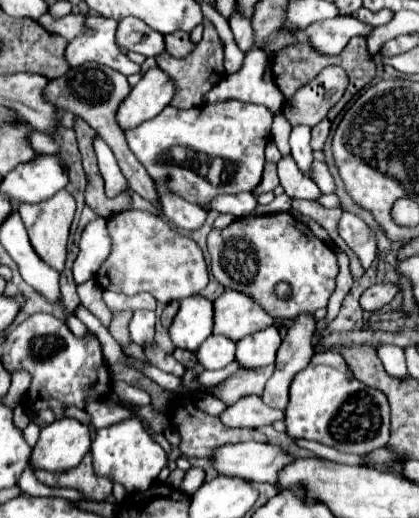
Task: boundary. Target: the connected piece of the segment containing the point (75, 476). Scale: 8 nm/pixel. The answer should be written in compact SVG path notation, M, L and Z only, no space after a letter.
M87 454L75 468L67 470L65 474L49 474L45 470L35 470L35 476L51 488L73 488L81 492L87 500L95 502L107 500L111 496L111 486L113 486L109 480L97 478L93 474L91 454Z

